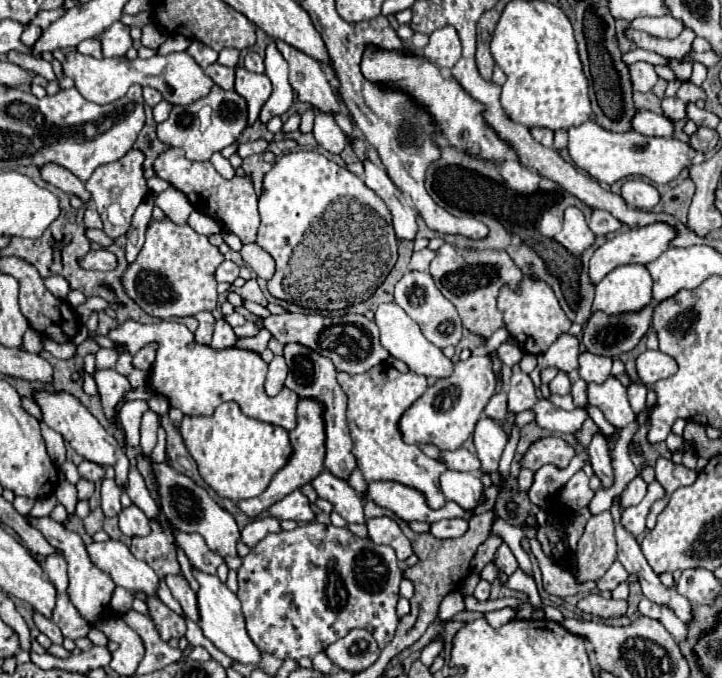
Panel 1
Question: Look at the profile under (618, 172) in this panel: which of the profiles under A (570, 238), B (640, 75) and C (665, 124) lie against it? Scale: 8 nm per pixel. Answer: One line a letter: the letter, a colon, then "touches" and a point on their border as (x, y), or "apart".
A: apart
B: apart
C: touches (651, 136)

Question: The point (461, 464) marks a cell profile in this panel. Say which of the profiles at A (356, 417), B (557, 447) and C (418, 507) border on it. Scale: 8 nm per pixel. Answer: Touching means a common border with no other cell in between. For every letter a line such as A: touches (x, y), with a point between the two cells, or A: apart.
A: touches (443, 462)
B: apart
C: apart

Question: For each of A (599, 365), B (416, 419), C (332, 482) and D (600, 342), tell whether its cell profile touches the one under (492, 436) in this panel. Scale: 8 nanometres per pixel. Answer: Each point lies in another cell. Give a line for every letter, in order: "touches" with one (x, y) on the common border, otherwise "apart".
A: apart
B: touches (475, 425)
C: apart
D: apart

